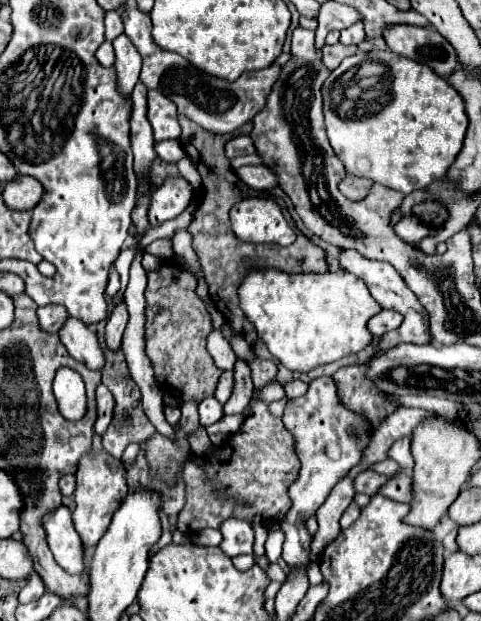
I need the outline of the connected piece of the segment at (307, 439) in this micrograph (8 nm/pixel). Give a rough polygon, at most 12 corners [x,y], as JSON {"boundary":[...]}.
{"boundary":[[330,377],[290,399],[282,421],[302,469],[280,523],[282,559],[308,567],[306,519],[360,461],[364,419]]}

